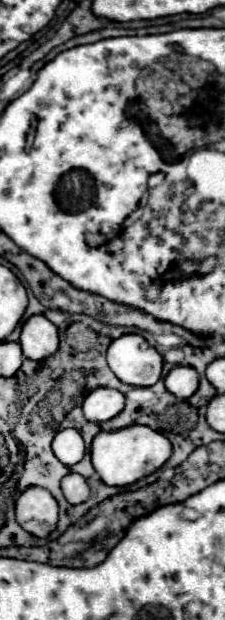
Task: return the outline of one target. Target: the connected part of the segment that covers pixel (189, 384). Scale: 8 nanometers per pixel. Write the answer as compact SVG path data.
M174 367L166 379L166 389L178 399L190 399L198 389L198 373L192 367Z

